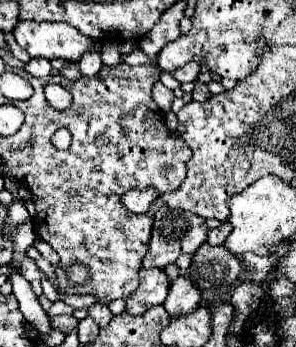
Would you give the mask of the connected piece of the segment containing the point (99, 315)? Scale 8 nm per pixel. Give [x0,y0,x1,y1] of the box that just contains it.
[88,304,112,328]

